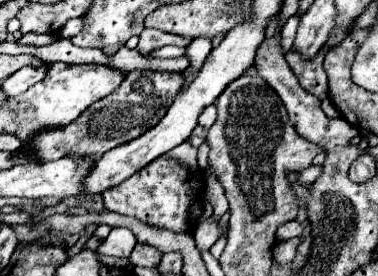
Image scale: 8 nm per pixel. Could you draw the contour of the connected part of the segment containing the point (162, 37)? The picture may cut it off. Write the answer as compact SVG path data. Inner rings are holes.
M145 28L139 36L137 50L141 55L146 56L150 50L156 50L167 45L187 47L190 42L191 39L183 36L175 36L175 34L161 32L161 30L154 28Z

